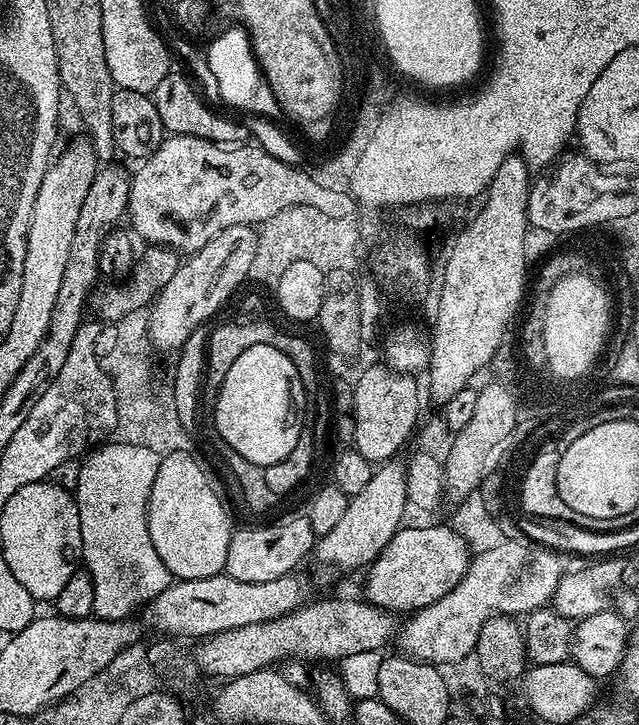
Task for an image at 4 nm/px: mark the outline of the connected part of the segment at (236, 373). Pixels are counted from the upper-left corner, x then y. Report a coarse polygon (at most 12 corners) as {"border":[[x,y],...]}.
{"border":[[268,344],[234,358],[214,427],[246,462],[282,462],[306,427],[298,370]]}

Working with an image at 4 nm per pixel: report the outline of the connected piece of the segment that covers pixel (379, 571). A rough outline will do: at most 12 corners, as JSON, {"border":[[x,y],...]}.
{"border":[[402,526],[368,565],[368,603],[411,614],[470,563],[454,527]]}

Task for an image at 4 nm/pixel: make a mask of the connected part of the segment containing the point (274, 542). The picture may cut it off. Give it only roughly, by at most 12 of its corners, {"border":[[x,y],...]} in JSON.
{"border":[[307,515],[233,531],[224,572],[291,576],[318,537]]}

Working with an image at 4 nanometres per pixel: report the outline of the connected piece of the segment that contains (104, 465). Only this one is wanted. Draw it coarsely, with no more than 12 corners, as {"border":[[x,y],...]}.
{"border":[[104,442],[74,495],[94,613],[126,620],[173,584],[148,499],[161,453]]}

